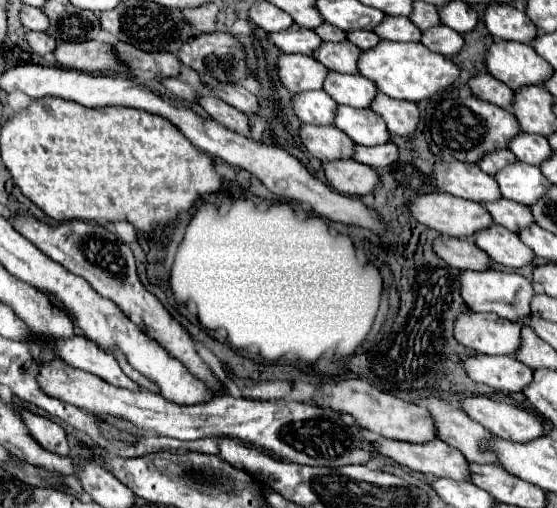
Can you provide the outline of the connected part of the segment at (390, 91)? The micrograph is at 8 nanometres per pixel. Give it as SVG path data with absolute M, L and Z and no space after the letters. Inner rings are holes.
M380 40L380 44L374 46L374 50L366 50L360 54L358 72L370 78L382 94L408 102L426 100L458 80L458 68L450 60L446 60L442 54L428 50L418 42L408 44Z

